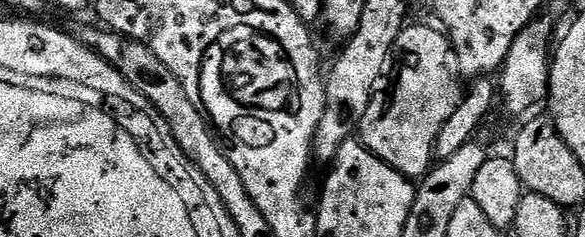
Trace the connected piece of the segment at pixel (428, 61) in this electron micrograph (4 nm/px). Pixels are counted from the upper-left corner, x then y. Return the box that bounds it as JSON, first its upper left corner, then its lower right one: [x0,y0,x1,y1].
[360,24,464,179]

